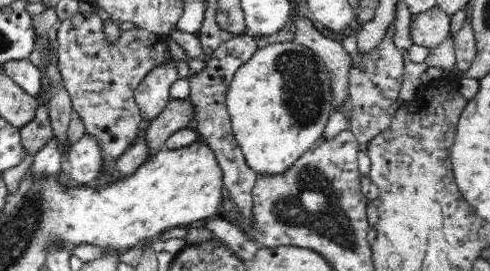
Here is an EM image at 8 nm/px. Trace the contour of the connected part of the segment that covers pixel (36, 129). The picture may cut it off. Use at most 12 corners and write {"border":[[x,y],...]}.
{"border":[[37,96],[35,118],[20,130],[28,154],[41,150],[53,134],[50,96]]}

